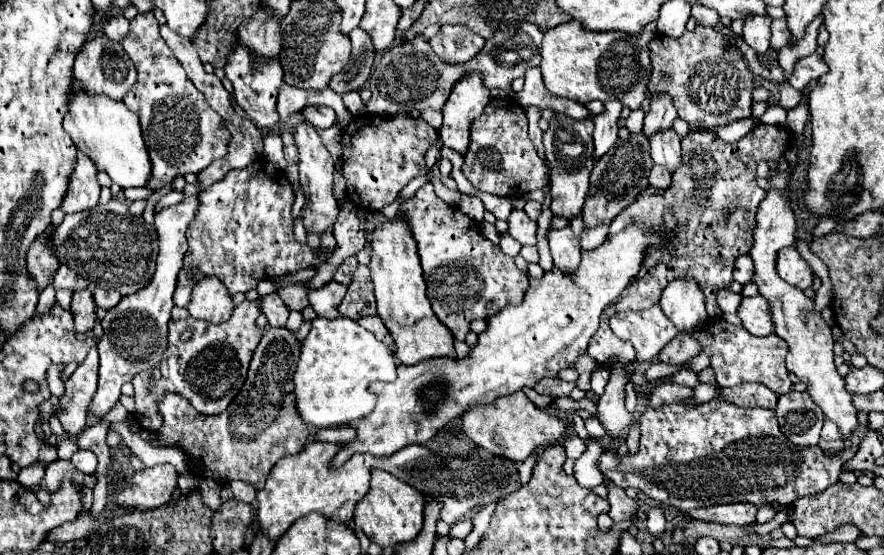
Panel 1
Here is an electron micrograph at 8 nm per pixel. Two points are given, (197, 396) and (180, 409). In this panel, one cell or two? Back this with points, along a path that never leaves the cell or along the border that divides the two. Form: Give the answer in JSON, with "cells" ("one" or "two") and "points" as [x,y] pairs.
{"cells":"two","points":[[170,393],[176,393],[177,395],[182,395],[183,397],[186,397],[186,400],[189,401],[189,403],[199,413],[206,415]]}

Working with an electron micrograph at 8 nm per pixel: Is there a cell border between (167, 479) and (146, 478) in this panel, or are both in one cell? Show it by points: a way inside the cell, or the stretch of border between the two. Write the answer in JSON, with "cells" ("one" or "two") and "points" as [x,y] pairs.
{"cells":"one","points":[[155,484]]}

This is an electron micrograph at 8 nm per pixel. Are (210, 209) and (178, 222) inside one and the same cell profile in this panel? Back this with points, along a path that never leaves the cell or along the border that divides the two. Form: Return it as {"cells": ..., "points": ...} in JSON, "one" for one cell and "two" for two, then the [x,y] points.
{"cells":"two","points":[[177,277],[181,272],[185,253],[188,251],[186,232],[189,225],[193,222],[195,215],[197,215],[198,206],[201,204],[198,195]]}

